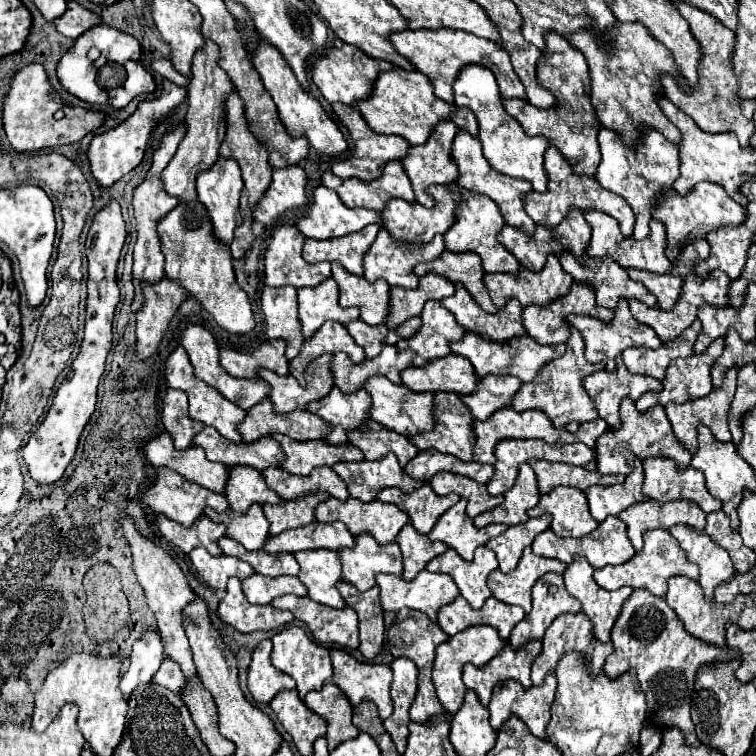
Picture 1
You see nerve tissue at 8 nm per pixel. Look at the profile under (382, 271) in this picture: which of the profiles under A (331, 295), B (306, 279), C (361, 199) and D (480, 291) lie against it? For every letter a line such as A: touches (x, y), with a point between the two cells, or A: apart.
A: apart
B: apart
C: apart
D: touches (427, 262)

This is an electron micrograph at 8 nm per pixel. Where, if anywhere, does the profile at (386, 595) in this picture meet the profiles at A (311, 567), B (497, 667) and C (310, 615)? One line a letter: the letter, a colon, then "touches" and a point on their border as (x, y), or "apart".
A: apart
B: apart
C: apart

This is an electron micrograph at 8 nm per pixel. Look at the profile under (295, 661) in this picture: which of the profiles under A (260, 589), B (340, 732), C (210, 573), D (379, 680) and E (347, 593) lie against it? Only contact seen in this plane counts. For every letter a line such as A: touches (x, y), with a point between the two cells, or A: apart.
A: apart
B: touches (315, 690)
C: apart
D: touches (331, 664)
E: apart

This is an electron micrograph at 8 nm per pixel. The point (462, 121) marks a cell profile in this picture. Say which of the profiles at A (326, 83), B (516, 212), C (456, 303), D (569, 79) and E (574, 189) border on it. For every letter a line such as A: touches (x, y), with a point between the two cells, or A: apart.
A: touches (373, 84)
B: touches (468, 133)
C: apart
D: apart
E: apart

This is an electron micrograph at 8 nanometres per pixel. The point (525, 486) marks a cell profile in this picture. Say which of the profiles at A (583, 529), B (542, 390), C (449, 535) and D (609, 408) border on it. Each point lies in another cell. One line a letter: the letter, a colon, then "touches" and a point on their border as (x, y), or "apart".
A: touches (533, 507)
B: apart
C: touches (488, 525)
D: apart

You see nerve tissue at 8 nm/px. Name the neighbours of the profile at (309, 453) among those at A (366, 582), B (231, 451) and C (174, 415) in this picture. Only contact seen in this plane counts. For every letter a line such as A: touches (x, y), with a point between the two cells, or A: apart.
A: apart
B: touches (281, 448)
C: apart

